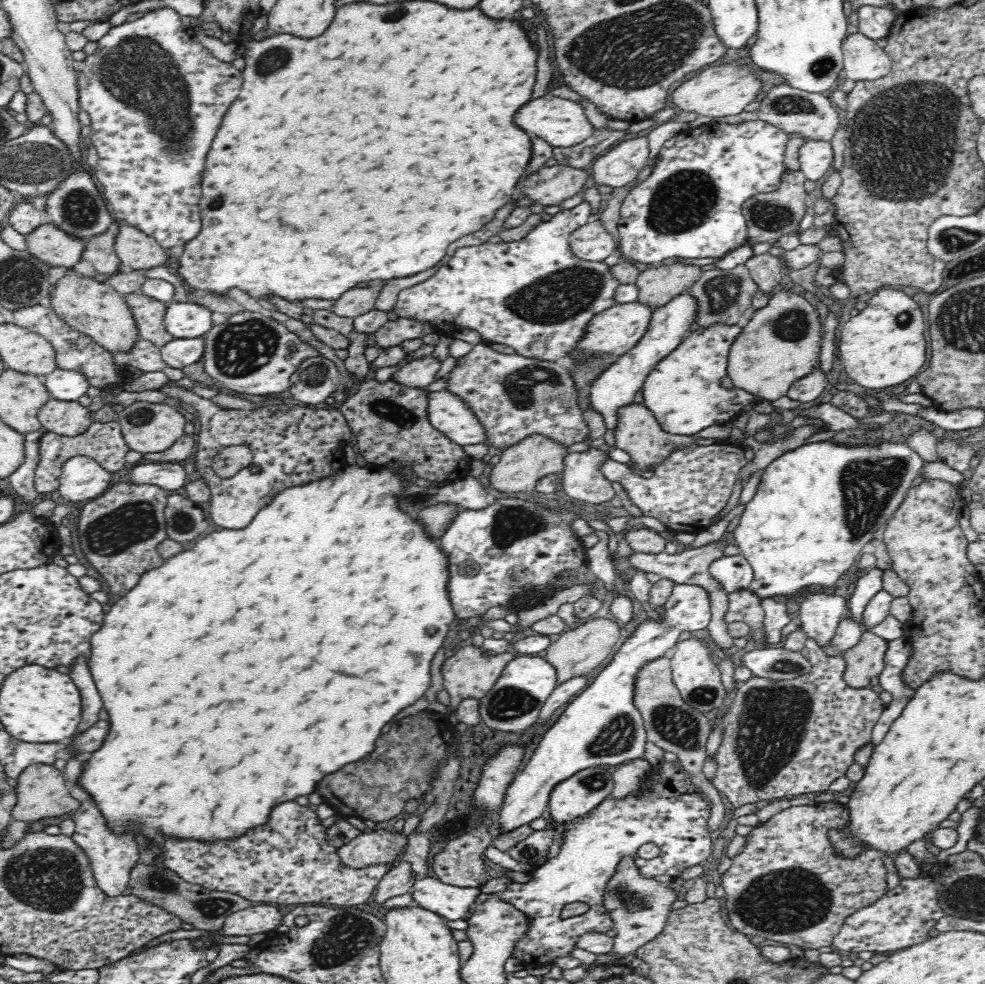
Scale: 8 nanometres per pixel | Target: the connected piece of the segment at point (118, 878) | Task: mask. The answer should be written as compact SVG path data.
M66 756L66 758L65 771L68 780L72 781L70 794L76 800L79 800L80 803L78 810L73 811L70 817L75 824L74 834L70 837L88 855L98 887L108 896L120 896L122 892L125 892L130 880L130 869L138 862L138 858L140 858L138 855L138 844L134 839L135 835L131 834L131 832L116 834L109 829L104 816L98 810L93 798L79 785L79 776L85 762L82 762L78 756L74 756L74 758L72 756Z

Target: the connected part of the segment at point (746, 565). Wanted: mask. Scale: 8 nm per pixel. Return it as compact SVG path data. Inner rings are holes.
M742 555L722 556L710 563L709 571L726 594L749 589L754 578L750 563Z

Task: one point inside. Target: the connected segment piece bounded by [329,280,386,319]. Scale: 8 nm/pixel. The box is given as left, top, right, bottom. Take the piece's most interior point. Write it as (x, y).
(356, 301)

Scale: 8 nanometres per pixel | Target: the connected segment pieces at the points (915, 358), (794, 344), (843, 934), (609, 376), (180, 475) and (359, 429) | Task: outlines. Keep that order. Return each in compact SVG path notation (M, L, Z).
M880 288L866 298L867 307L861 310L856 316L851 317L841 326L839 349L844 371L856 384L880 390L893 386L897 389L903 388L909 378L915 377L920 368L926 364L926 338L924 338L924 316L920 314L920 304L912 297L896 289Z
M790 286L788 289L780 288L779 291L773 293L766 306L756 309L752 318L746 326L741 328L741 335L734 341L732 344L728 358L727 358L727 375L731 378L733 382L733 386L736 388L740 388L740 390L744 390L746 392L750 392L754 394L759 399L766 399L768 401L776 401L779 398L787 396L789 392L790 386L792 386L793 382L801 379L803 376L809 375L816 367L820 366L819 356L820 356L820 343L822 341L823 335L823 320L821 320L818 316L818 311L816 309L816 305L813 303L808 303L806 299L799 293L798 289Z
M932 876L902 878L900 884L874 904L854 912L834 937L833 948L839 952L888 954L902 951L926 941L930 930L945 916L937 896L937 884Z
M685 291L678 296L674 296L668 304L652 311L645 335L636 343L636 346L620 355L590 384L589 407L604 416L604 425L608 430L615 431L618 425L618 412L634 403L636 393L643 387L646 377L652 372L652 368L663 358L666 358L675 348L678 348L688 331L691 330L697 313L697 298Z
M149 463L132 468L124 480L132 484L154 484L179 492L188 481L186 468L178 463Z
M375 377L364 378L354 385L348 399L340 402L339 410L356 435L358 448L368 464L410 467L416 476L443 487L467 477L473 460L462 446L430 425L429 394L427 387L408 388L393 378L383 383Z

